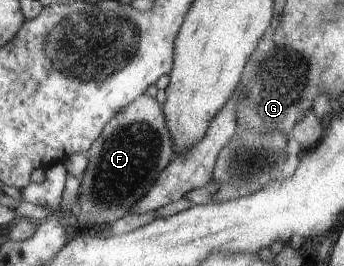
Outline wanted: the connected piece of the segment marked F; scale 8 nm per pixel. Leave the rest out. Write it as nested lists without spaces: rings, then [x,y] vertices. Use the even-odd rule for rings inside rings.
[[[143,94],[127,107],[120,109],[104,127],[103,134],[88,153],[88,164],[80,180],[80,195],[83,196],[83,201],[76,213],[78,222],[92,229],[97,228],[99,224],[114,224],[119,218],[128,214],[135,202],[157,183],[160,173],[173,161],[176,155],[175,142],[167,125],[167,116],[163,108],[160,108],[160,102],[152,96]]]

